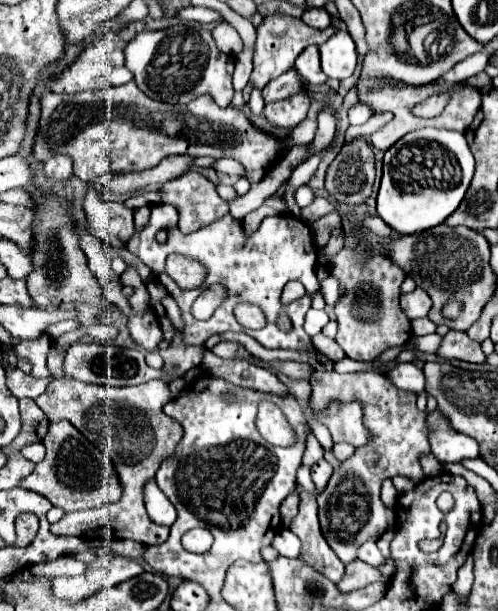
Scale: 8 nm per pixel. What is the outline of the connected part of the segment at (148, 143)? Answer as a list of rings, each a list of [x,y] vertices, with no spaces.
[[[134,81],[132,91],[110,91],[110,87],[102,91],[82,91],[74,95],[58,95],[44,91],[40,95],[40,107],[40,123],[32,147],[34,159],[44,163],[54,155],[68,155],[74,161],[74,175],[82,181],[92,181],[94,177],[100,177],[104,173],[144,171],[158,165],[160,159],[168,155],[210,155],[216,159],[232,157],[240,161],[248,169],[246,179],[250,183],[256,183],[268,173],[270,163],[278,159],[280,153],[280,141],[262,131],[256,131],[252,123],[234,107],[220,109],[210,97],[198,97],[188,105],[168,105],[144,95]]]

